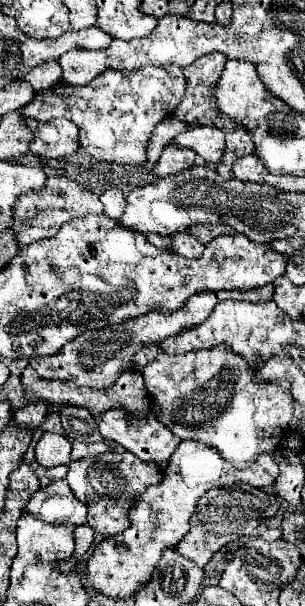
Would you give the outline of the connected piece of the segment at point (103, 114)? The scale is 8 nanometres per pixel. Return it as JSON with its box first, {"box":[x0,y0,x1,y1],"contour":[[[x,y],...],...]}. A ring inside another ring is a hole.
{"box":[22,66,184,166],"contour":[[[144,66],[140,70],[104,70],[86,86],[58,84],[42,90],[22,112],[26,118],[42,122],[68,118],[78,124],[80,144],[90,156],[96,160],[140,166],[140,162],[146,160],[146,146],[156,124],[170,116],[182,98],[184,74],[178,66]]]}

